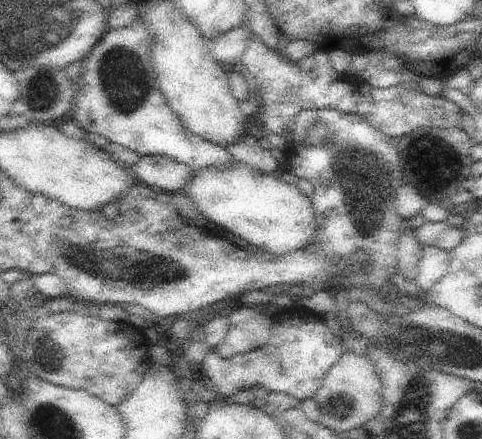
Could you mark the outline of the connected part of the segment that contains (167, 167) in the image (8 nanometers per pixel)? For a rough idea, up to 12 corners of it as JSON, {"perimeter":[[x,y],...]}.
{"perimeter":[[165,155],[140,157],[131,170],[139,183],[170,194],[194,174]]}

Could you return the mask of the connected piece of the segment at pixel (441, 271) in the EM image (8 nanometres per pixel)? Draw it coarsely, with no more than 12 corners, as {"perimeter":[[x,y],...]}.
{"perimeter":[[422,246],[416,284],[432,289],[448,272],[451,253]]}

